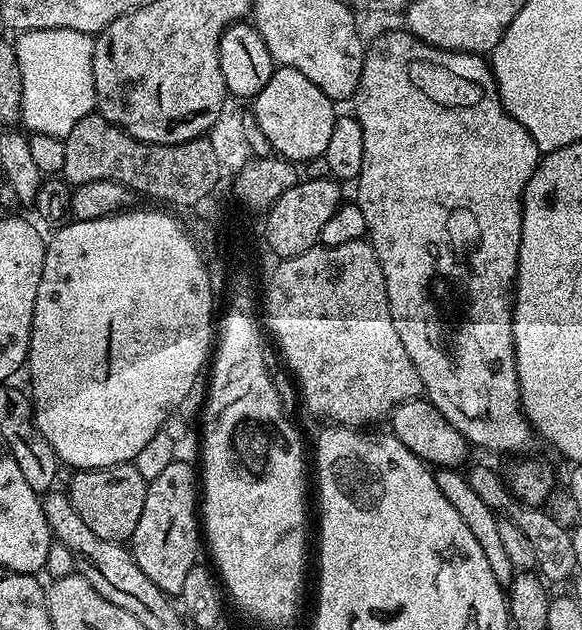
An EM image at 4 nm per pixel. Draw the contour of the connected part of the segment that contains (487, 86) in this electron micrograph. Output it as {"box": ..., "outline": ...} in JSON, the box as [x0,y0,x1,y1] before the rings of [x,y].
{"box":[354,28,542,455],"outline":[[[404,28],[388,30],[385,34],[378,35],[365,49],[362,72],[354,95],[355,102],[354,117],[362,128],[362,168],[360,175],[354,180],[354,201],[362,208],[362,216],[366,216],[366,238],[372,243],[378,256],[378,264],[382,264],[390,316],[422,380],[423,393],[473,447],[481,446],[482,449],[493,450],[496,454],[523,455],[523,450],[534,439],[534,431],[520,408],[520,385],[512,331],[512,299],[516,285],[518,248],[522,240],[524,189],[530,176],[534,176],[537,166],[540,165],[542,155],[538,144],[534,144],[530,132],[526,132],[526,128],[522,128],[522,124],[518,124],[518,120],[514,120],[514,116],[506,112],[496,87],[496,77],[492,75],[492,67],[481,55],[431,46]]]}

